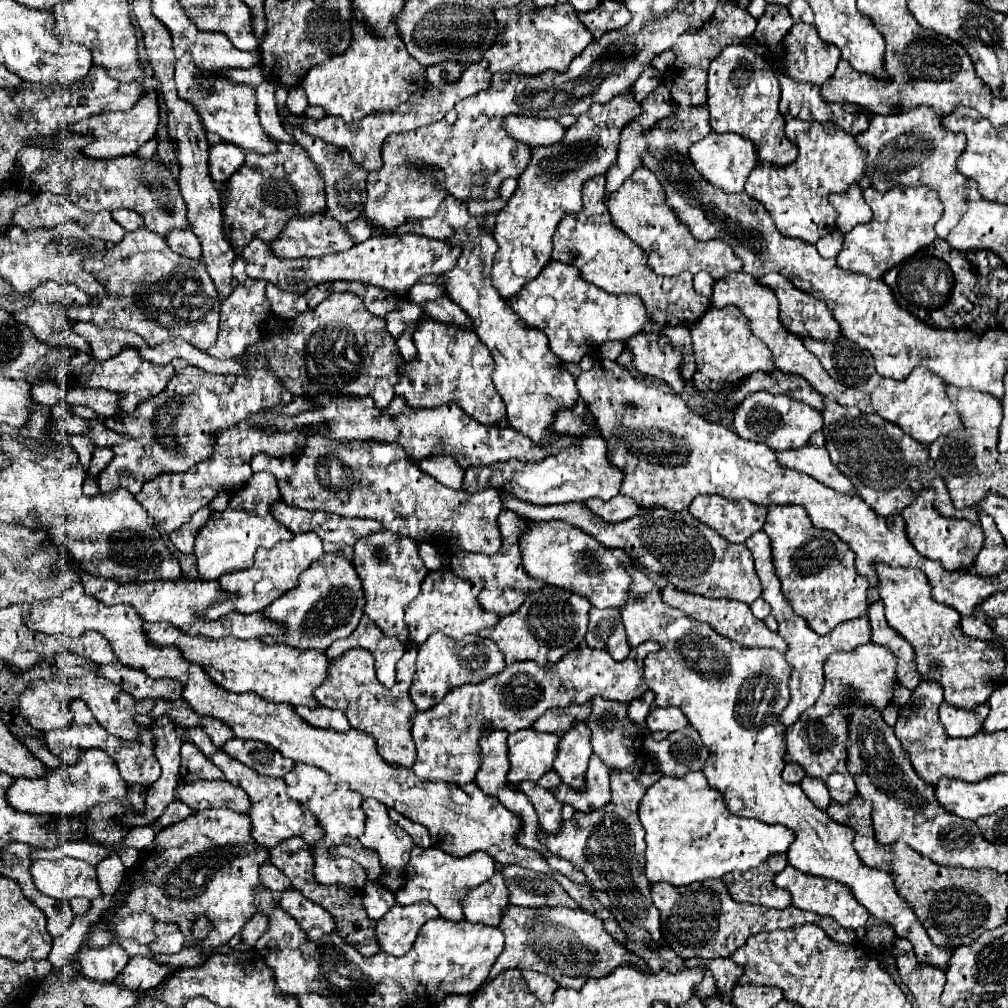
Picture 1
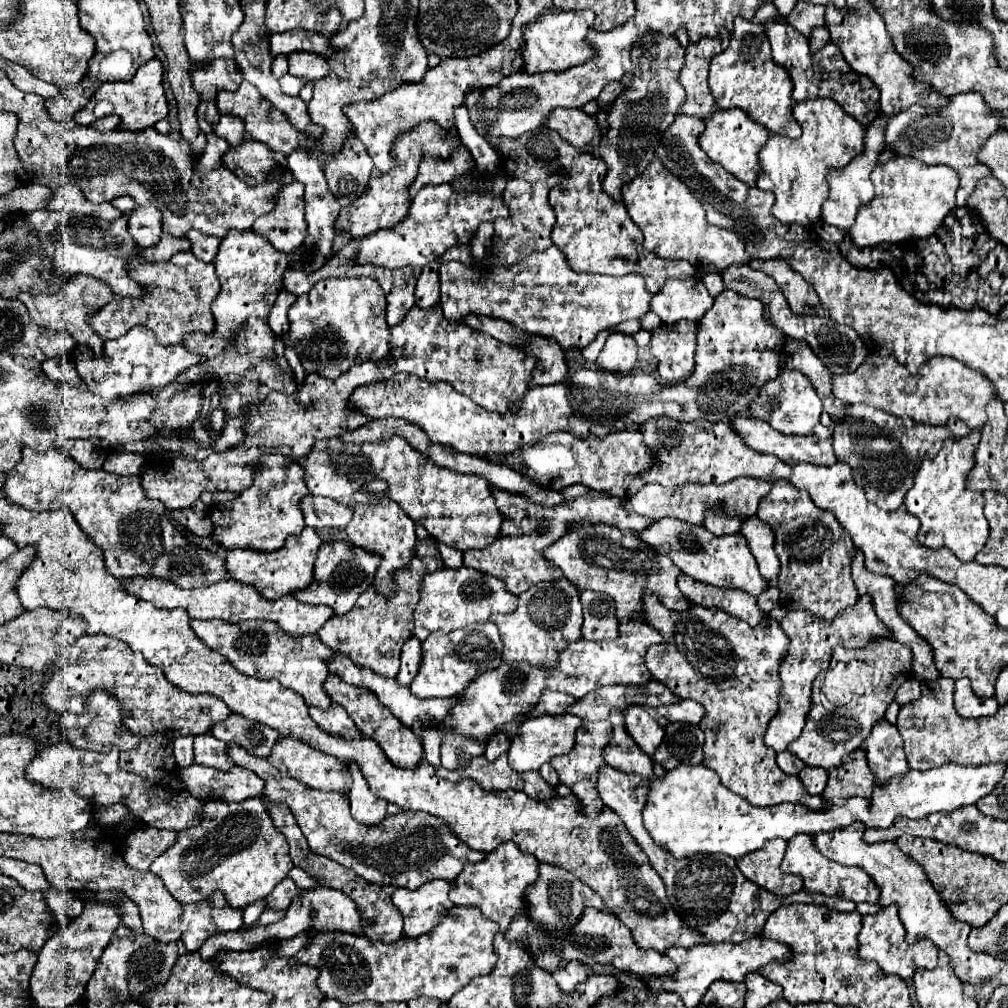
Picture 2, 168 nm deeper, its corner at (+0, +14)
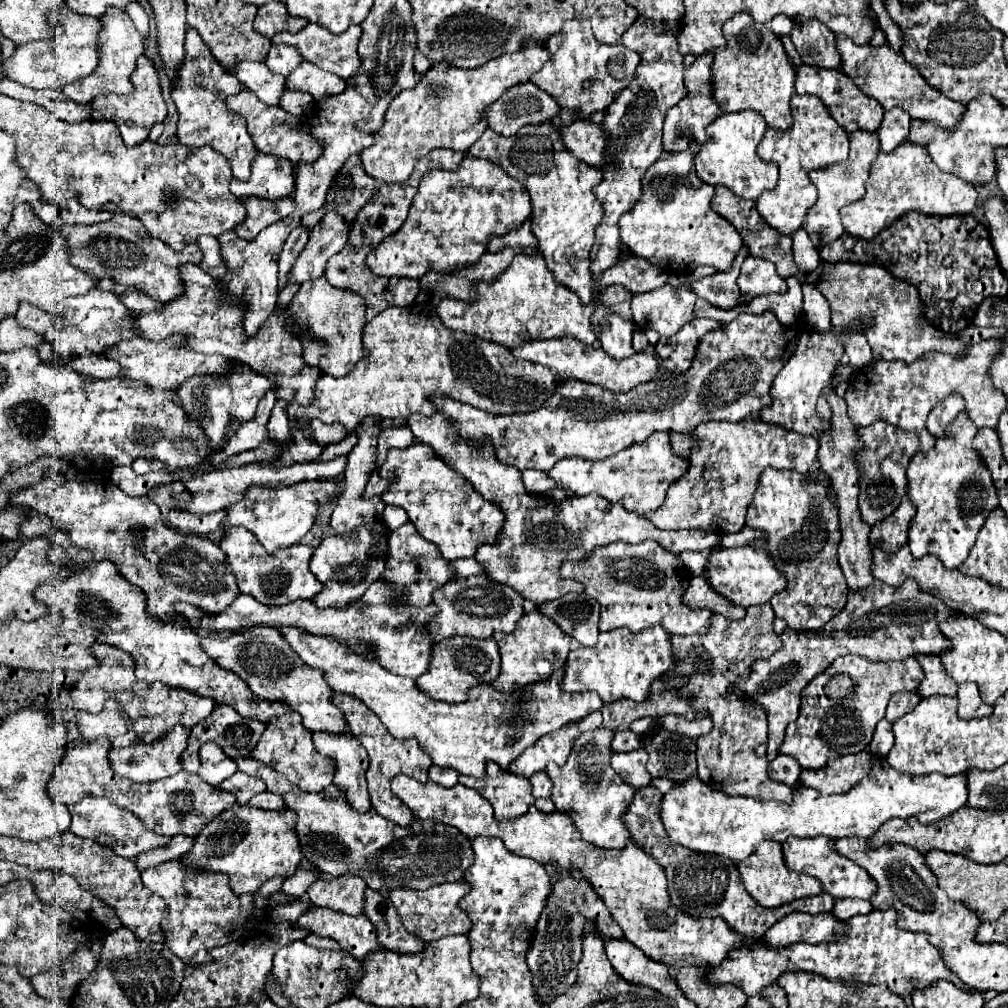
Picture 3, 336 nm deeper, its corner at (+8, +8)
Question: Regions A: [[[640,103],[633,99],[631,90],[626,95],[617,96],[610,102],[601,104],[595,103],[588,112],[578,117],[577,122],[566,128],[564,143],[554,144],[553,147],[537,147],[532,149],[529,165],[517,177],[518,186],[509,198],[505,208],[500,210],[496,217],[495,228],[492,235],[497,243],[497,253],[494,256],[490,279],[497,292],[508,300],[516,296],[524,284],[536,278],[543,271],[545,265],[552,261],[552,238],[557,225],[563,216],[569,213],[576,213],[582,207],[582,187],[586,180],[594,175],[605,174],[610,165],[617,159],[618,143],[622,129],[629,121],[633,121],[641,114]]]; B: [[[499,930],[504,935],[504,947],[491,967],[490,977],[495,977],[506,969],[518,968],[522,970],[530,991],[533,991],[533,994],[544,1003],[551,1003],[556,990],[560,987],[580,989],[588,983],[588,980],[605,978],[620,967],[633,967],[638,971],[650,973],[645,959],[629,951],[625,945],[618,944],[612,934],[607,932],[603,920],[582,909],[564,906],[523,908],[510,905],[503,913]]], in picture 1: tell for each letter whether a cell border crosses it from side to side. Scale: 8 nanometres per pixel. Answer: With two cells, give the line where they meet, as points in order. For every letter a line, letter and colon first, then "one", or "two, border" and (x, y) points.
A: one
B: two, border (522, 971), (534, 970), (540, 973), (547, 973), (560, 986)

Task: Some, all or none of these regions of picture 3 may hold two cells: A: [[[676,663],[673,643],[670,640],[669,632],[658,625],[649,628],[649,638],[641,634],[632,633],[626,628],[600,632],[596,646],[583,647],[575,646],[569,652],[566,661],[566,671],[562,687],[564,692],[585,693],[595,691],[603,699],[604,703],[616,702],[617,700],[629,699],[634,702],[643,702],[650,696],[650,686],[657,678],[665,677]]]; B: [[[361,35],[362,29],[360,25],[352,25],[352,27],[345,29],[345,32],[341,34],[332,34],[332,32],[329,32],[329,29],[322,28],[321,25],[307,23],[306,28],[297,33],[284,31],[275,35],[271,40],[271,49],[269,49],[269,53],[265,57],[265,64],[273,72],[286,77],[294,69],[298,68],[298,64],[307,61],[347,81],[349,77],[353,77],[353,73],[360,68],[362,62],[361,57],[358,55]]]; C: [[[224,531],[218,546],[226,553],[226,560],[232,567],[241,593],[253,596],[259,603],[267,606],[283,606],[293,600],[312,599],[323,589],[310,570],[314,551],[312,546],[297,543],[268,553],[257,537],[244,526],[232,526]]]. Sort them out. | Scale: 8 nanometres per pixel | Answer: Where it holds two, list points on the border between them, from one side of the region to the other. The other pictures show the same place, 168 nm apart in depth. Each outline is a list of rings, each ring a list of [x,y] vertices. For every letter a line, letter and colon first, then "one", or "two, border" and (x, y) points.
A: one
B: two, border (272, 43), (292, 45), (304, 60)
C: one

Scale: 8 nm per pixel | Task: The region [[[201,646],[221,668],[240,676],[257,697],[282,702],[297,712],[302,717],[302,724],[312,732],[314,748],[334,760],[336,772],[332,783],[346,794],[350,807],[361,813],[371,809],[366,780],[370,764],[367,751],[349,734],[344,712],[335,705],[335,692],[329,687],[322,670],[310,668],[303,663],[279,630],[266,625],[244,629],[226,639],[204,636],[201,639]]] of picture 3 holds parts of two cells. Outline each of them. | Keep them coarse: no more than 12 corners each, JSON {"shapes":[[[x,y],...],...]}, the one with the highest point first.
{"shapes":[[[276,628],[201,646],[310,732],[349,733],[325,673]],[[312,733],[314,748],[334,760],[332,783],[361,813],[372,804],[370,760],[349,733]]]}

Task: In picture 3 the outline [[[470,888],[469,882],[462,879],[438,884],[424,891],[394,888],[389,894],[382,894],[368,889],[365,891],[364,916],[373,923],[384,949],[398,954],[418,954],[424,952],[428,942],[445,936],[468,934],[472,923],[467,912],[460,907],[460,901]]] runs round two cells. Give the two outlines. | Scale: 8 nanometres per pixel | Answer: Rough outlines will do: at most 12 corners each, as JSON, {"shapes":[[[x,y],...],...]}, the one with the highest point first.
{"shapes":[[[462,879],[387,897],[406,931],[432,942],[468,934]],[[365,891],[364,916],[384,949],[424,952],[428,942],[406,931],[393,902]]]}

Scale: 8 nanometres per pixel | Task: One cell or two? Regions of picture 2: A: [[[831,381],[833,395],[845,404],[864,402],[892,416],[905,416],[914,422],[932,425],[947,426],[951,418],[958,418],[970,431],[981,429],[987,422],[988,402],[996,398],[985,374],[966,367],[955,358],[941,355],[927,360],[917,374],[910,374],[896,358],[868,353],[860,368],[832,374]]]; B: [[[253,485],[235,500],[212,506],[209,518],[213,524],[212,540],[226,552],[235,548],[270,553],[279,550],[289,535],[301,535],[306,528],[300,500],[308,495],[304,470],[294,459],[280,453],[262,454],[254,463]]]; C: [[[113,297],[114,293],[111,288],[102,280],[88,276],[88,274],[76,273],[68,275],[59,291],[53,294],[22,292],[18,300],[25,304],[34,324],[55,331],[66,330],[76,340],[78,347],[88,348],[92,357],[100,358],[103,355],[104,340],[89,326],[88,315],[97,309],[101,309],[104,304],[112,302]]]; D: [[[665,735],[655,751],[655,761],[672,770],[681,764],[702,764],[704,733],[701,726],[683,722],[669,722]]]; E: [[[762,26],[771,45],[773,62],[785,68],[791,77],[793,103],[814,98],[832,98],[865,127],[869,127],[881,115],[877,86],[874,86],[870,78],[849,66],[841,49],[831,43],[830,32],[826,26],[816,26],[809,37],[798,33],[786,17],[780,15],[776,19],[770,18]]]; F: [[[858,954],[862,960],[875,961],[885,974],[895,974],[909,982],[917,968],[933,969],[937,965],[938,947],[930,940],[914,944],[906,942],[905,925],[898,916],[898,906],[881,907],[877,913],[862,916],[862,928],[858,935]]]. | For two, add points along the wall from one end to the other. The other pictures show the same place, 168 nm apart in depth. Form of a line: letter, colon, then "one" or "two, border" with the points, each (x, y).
A: one
B: one
C: one
D: one
E: two, border (808, 37), (807, 44), (812, 53), (830, 43)
F: one

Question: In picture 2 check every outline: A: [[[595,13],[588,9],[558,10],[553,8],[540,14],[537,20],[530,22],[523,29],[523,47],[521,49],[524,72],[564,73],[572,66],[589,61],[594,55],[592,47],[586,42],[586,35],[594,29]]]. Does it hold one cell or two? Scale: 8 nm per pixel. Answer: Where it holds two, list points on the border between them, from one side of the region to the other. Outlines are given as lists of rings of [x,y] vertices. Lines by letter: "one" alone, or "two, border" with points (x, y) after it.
A: one

